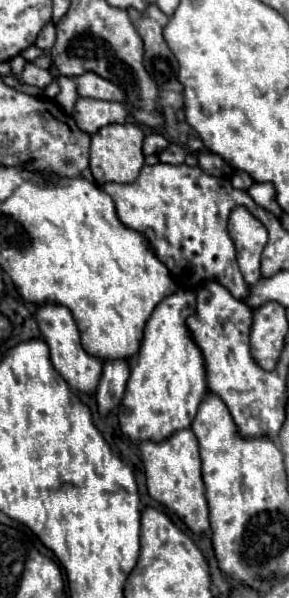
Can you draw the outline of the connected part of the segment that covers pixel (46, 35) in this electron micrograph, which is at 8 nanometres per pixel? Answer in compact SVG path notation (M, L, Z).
M47 22L47 24L45 24L45 28L39 32L35 46L37 46L37 48L41 48L43 52L45 52L45 50L49 52L49 50L53 48L53 44L55 44L55 38L57 38L55 22Z

